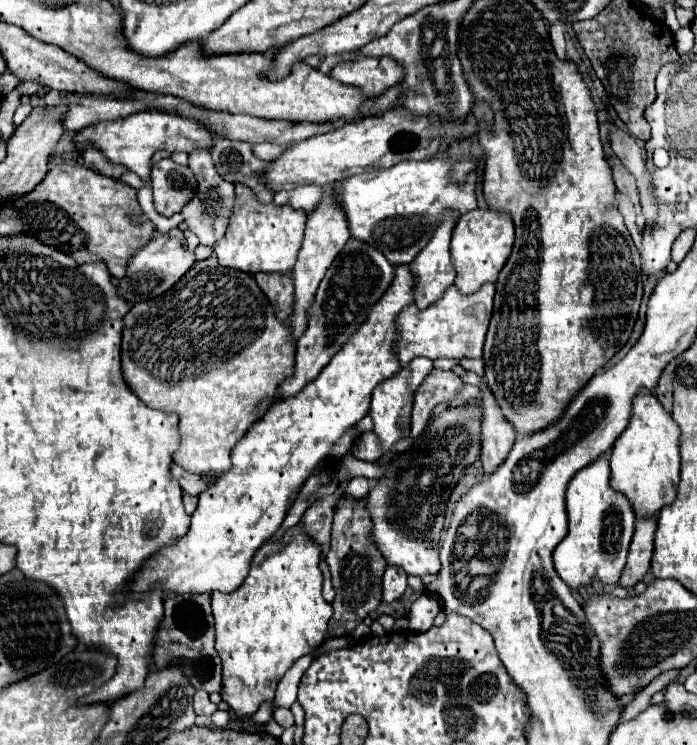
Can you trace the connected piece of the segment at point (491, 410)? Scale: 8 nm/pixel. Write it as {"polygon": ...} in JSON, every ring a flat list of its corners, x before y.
{"polygon":[[483,386,483,426,481,426,481,462,485,472,493,472,499,468,499,464,507,458,507,452,511,450,511,444,515,444,515,430,511,424,507,424,501,408,495,404,495,398,489,388]]}

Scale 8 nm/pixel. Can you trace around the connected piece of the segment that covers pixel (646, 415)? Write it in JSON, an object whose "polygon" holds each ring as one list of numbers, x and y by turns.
{"polygon":[[639,394,633,404,633,416,627,430,617,438,609,456,611,486,615,492,625,492,631,500,635,516,657,516,677,496,679,486,679,436,681,430,663,410,653,394]]}

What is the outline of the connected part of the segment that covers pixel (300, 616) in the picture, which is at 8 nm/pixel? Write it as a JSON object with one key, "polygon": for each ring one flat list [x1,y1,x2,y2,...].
{"polygon":[[297,524,283,536,281,544,263,544,259,548,241,588,231,594,211,594,217,632,215,648,223,664,221,698,231,706,239,720,251,718,263,702,271,702,275,698,279,680,293,666,293,662,305,654,311,654,325,640,327,622,333,616,333,608,321,596,323,574,319,570,319,556,319,546,303,532,303,524]]}

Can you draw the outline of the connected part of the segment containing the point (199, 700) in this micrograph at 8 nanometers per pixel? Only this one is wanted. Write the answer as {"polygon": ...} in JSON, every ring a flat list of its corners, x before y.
{"polygon":[[197,690,195,694,195,712,197,714,213,714,215,712,215,704,209,702,209,694,203,690]]}

